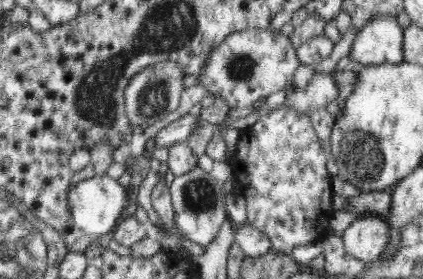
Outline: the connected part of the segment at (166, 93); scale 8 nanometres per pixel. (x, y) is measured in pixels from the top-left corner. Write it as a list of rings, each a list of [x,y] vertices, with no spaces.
[[[170,60],[156,62],[134,74],[125,89],[126,114],[130,119],[131,128],[146,128],[171,115],[180,105],[181,95],[185,90],[182,81],[184,76],[182,66]]]

